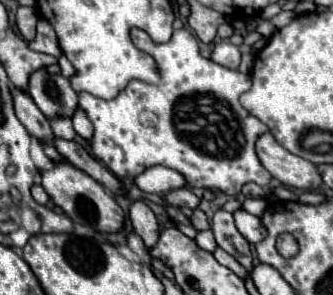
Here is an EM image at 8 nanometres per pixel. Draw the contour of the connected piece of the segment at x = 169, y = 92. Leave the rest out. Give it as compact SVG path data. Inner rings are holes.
M190 29L174 31L168 43L154 47L152 57L162 71L162 79L158 85L130 81L128 87L110 101L98 99L90 93L78 95L80 107L86 111L88 119L94 125L92 155L102 161L116 177L136 177L152 165L164 165L180 171L186 177L188 187L216 189L226 195L238 195L242 185L248 181L266 187L272 175L262 167L254 151L254 143L260 133L268 131L268 127L260 119L252 117L252 113L248 113L238 101L240 95L252 87L250 75L222 67L212 59L204 59L198 51L198 41Z

